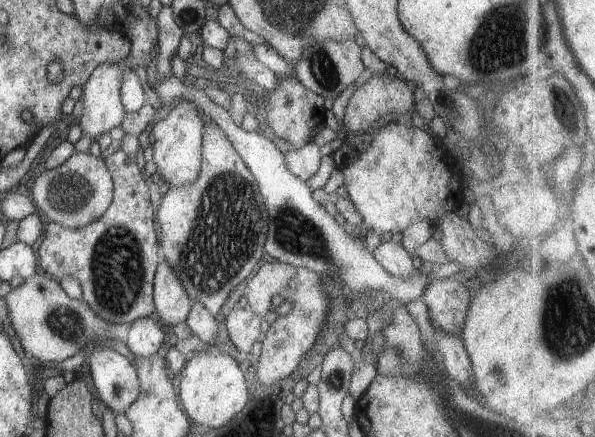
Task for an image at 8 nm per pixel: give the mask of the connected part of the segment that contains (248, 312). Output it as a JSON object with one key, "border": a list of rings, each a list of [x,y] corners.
{"border":[[[234,305],[225,319],[227,337],[239,351],[249,353],[260,333],[259,323],[262,320],[261,314],[256,310]]]}

